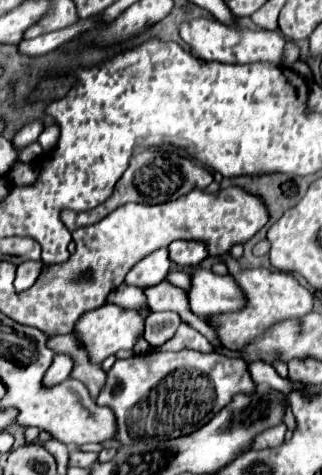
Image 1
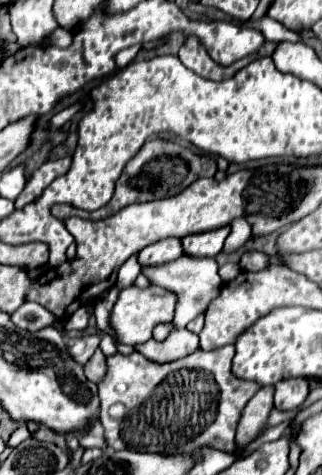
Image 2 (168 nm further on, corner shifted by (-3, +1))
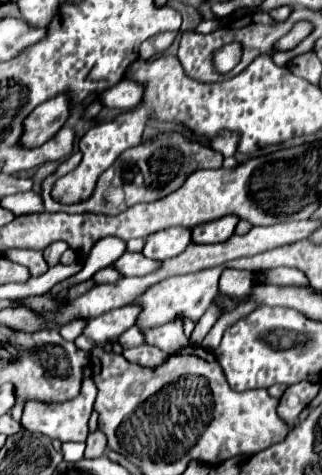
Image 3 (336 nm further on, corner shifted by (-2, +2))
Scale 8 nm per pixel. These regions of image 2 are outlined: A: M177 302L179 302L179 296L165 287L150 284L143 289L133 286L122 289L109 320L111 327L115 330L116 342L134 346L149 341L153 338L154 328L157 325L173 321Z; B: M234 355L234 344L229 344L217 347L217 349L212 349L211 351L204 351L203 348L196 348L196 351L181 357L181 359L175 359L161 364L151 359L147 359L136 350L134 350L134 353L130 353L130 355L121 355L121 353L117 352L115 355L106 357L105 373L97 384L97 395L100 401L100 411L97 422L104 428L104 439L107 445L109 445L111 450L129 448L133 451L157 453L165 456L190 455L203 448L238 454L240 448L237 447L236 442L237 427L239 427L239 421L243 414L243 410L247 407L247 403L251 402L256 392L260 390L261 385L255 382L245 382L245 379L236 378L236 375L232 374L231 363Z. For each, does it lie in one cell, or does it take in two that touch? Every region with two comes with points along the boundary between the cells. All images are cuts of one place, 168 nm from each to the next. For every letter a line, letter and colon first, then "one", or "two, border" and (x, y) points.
A: one
B: one

